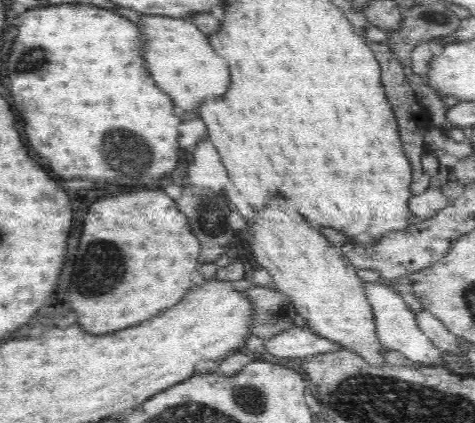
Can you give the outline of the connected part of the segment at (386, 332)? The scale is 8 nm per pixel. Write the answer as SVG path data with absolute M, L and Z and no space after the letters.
M365 282L364 289L367 291L369 304L373 308L373 316L376 321L376 334L380 338L381 345L387 350L395 350L406 355L411 361L424 365L426 368L436 366L446 359L445 353L440 350L419 328L415 313L411 312L401 294L393 292L385 284L377 282Z

